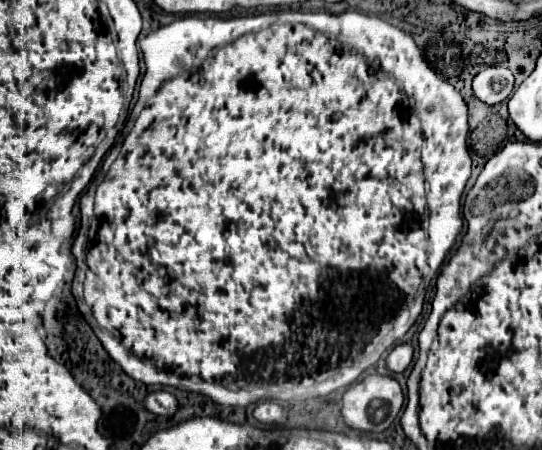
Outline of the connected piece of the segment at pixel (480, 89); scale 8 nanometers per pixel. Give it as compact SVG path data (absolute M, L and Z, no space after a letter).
M502 66L484 68L480 74L476 74L472 82L474 96L488 106L494 106L506 100L512 94L512 88L514 88L514 76L510 70Z

